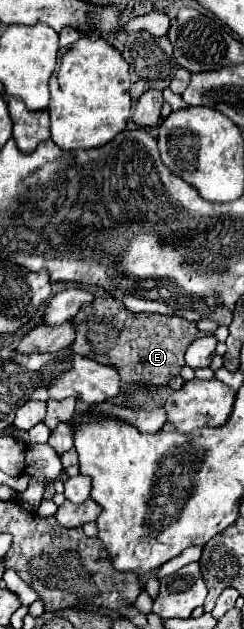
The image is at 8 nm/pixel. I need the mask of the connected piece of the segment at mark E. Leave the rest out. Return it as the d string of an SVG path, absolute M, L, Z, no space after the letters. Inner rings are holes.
M112 296L96 298L96 302L84 306L74 318L74 328L76 342L72 344L72 350L76 354L114 366L124 382L144 382L154 386L166 386L170 376L178 376L184 366L186 348L206 334L196 328L196 322L178 316L134 314Z

